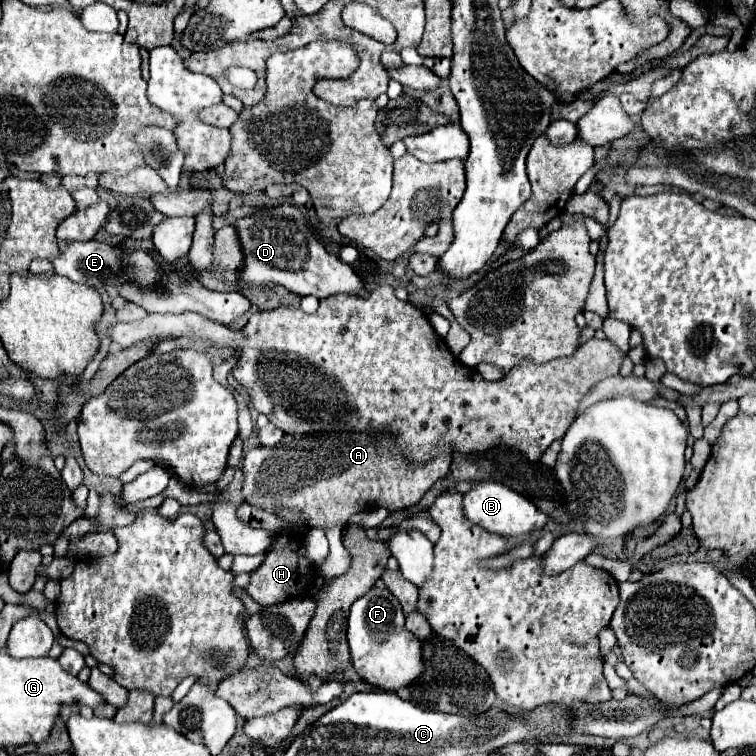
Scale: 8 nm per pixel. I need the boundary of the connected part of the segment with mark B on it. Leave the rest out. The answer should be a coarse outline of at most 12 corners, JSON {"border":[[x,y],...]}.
{"border":[[492,480],[462,498],[470,522],[500,536],[542,528],[548,516]]}

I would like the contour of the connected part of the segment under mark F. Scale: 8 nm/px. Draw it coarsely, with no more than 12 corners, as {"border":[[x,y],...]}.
{"border":[[374,586],[352,604],[358,676],[382,690],[424,670],[402,606]]}

